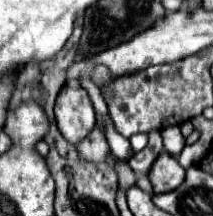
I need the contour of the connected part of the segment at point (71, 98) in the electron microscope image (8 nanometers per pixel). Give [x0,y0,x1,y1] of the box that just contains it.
[55,81,95,143]

